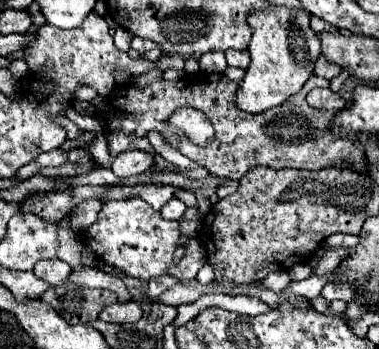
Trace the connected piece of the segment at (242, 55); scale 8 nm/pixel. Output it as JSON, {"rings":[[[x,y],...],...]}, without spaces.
{"rings":[[[226,50],[226,60],[230,66],[236,66],[236,68],[248,68],[250,64],[250,54],[248,50]]]}

